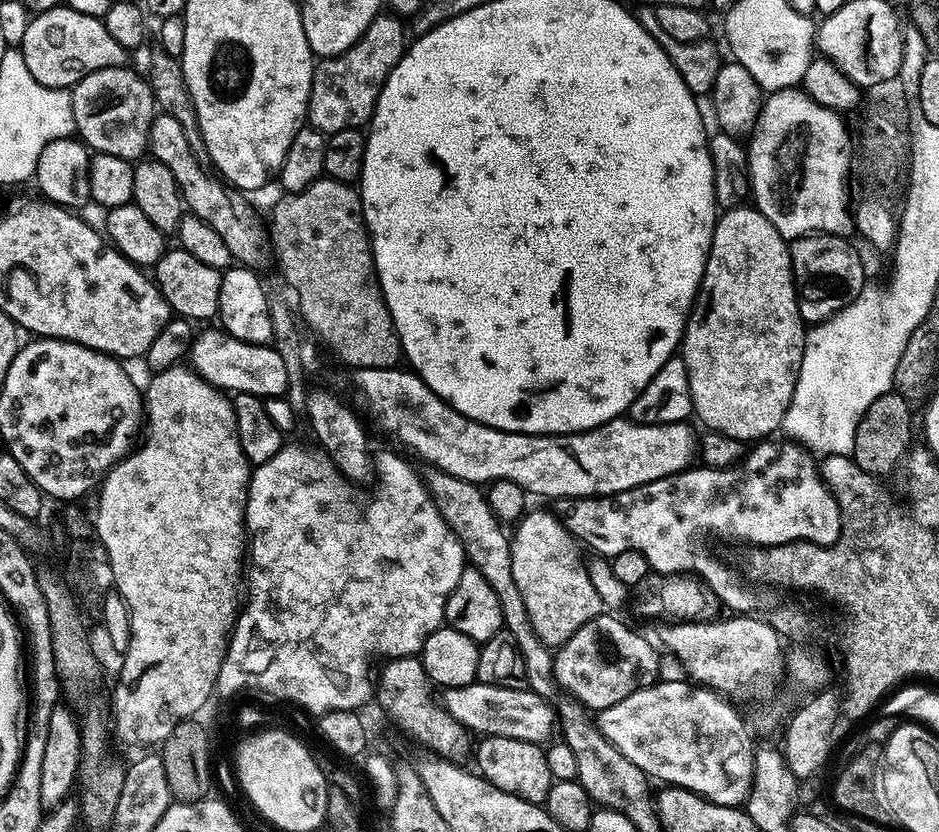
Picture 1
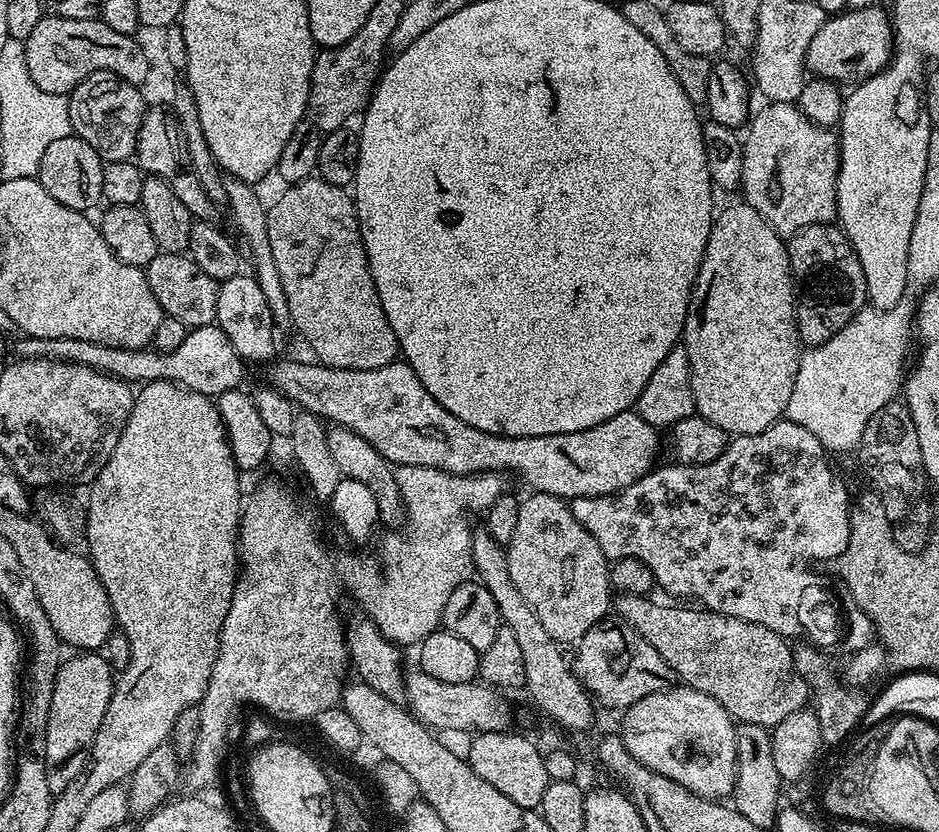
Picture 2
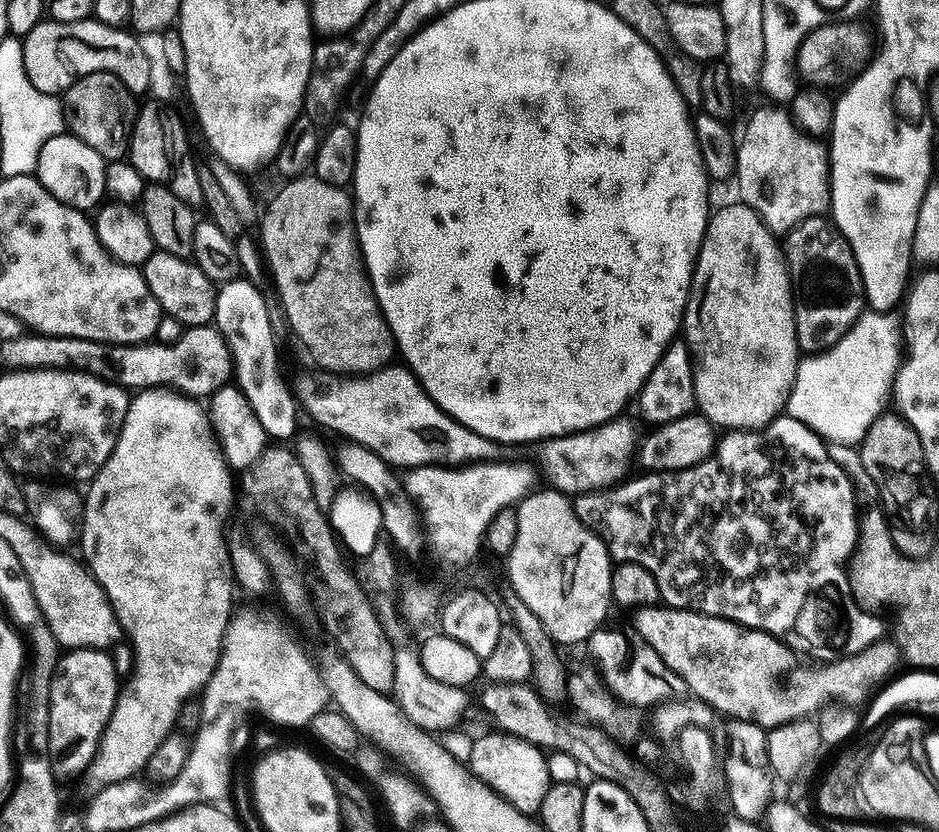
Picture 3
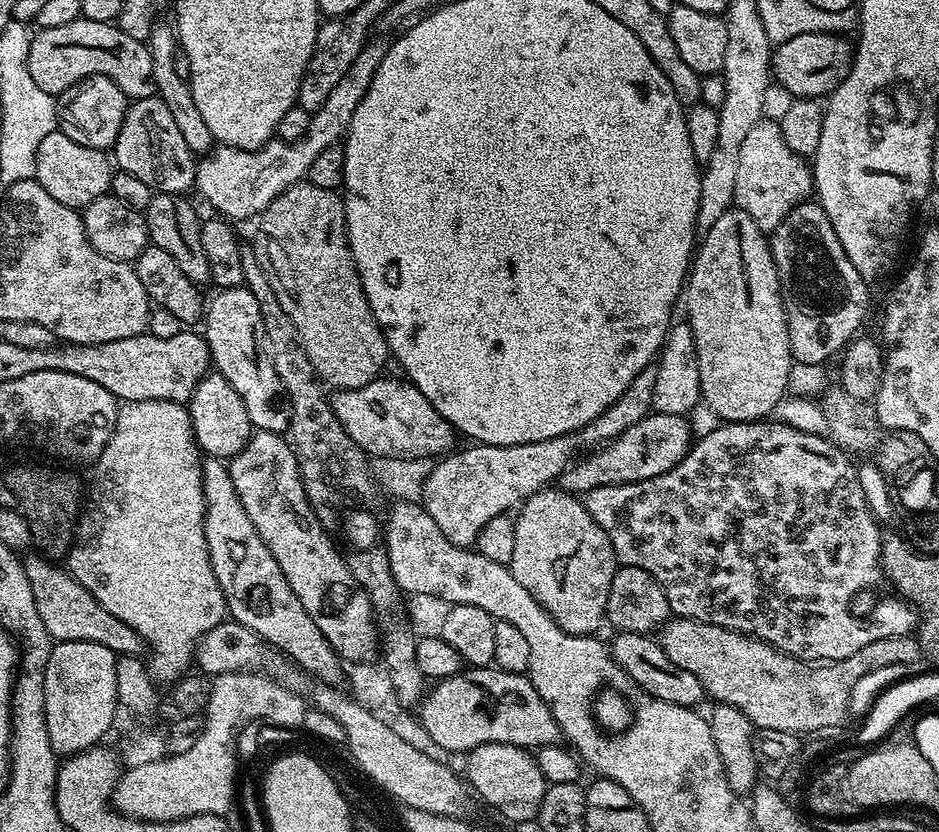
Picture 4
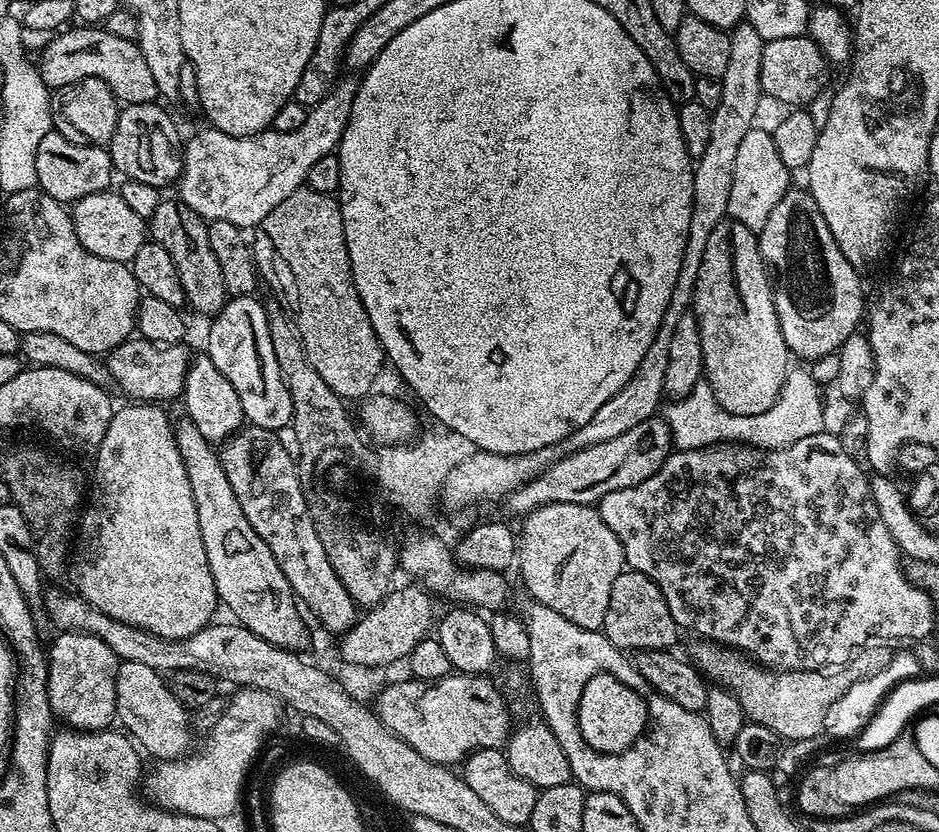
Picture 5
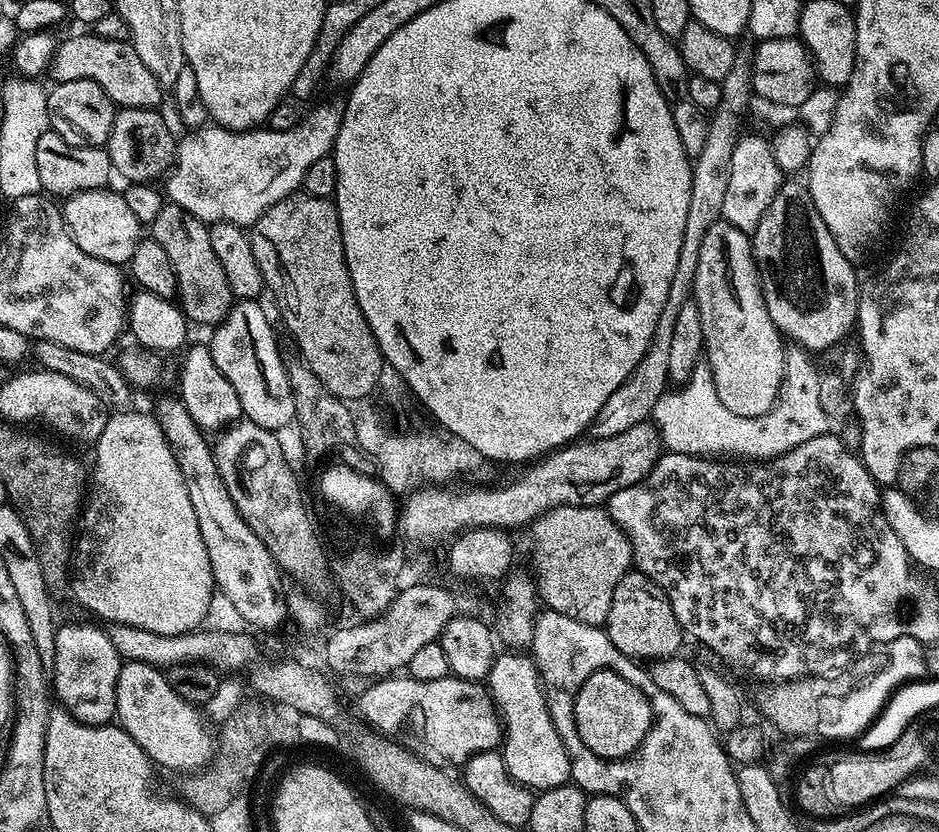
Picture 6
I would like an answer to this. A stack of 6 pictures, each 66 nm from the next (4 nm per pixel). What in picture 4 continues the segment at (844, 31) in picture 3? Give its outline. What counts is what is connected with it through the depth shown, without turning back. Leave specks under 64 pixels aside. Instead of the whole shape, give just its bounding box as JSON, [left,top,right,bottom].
[772,32,854,98]

